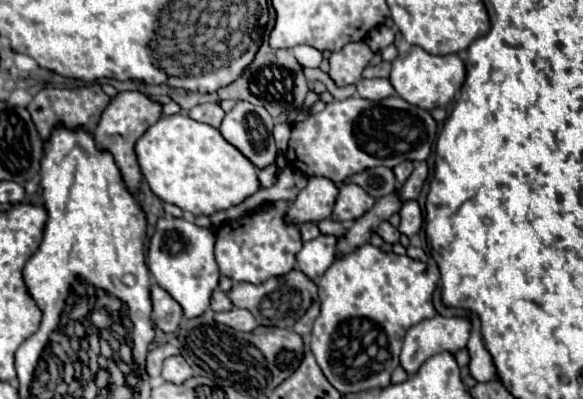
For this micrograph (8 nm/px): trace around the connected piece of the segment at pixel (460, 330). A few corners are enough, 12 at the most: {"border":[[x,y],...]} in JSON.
{"border":[[434,315],[410,327],[400,363],[408,373],[436,353],[466,347],[468,317]]}

